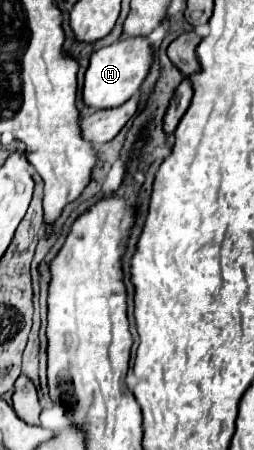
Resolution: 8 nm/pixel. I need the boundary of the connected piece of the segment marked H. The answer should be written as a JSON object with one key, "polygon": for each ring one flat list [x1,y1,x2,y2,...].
{"polygon":[[121,38,119,42,97,50,91,56,89,68,85,72,83,104,95,110,107,110,107,108,121,106,131,96,139,94,141,84,149,74,151,62,153,62,153,54,151,54,151,46,147,38]]}

